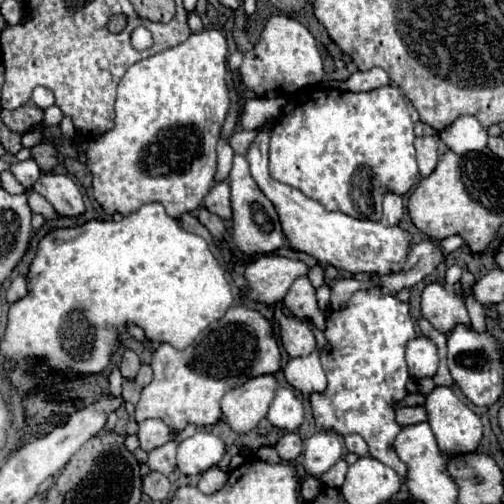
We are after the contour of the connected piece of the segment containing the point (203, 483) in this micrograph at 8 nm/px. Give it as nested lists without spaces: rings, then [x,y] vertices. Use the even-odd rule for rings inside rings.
[[[212,467],[212,469],[202,473],[202,479],[198,481],[198,489],[202,493],[216,493],[218,489],[224,487],[226,479],[228,479],[226,471],[222,471],[220,467]]]

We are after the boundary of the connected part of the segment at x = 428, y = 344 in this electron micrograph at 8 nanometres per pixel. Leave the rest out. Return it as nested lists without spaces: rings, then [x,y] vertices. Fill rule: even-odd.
[[[416,337],[406,347],[406,363],[410,375],[418,381],[424,377],[434,377],[438,369],[436,345],[428,337]]]

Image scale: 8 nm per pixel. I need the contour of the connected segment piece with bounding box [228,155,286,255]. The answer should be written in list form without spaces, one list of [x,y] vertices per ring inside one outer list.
[[[234,155],[234,167],[230,171],[230,187],[232,187],[232,239],[236,247],[246,255],[270,255],[280,249],[286,241],[286,235],[280,227],[278,213],[268,197],[258,189],[248,171],[248,161],[242,155]]]

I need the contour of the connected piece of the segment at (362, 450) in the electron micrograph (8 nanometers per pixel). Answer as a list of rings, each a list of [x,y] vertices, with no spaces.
[[[346,435],[344,443],[346,443],[348,451],[352,451],[352,453],[356,453],[360,457],[368,455],[368,445],[366,445],[366,441],[360,435]]]

